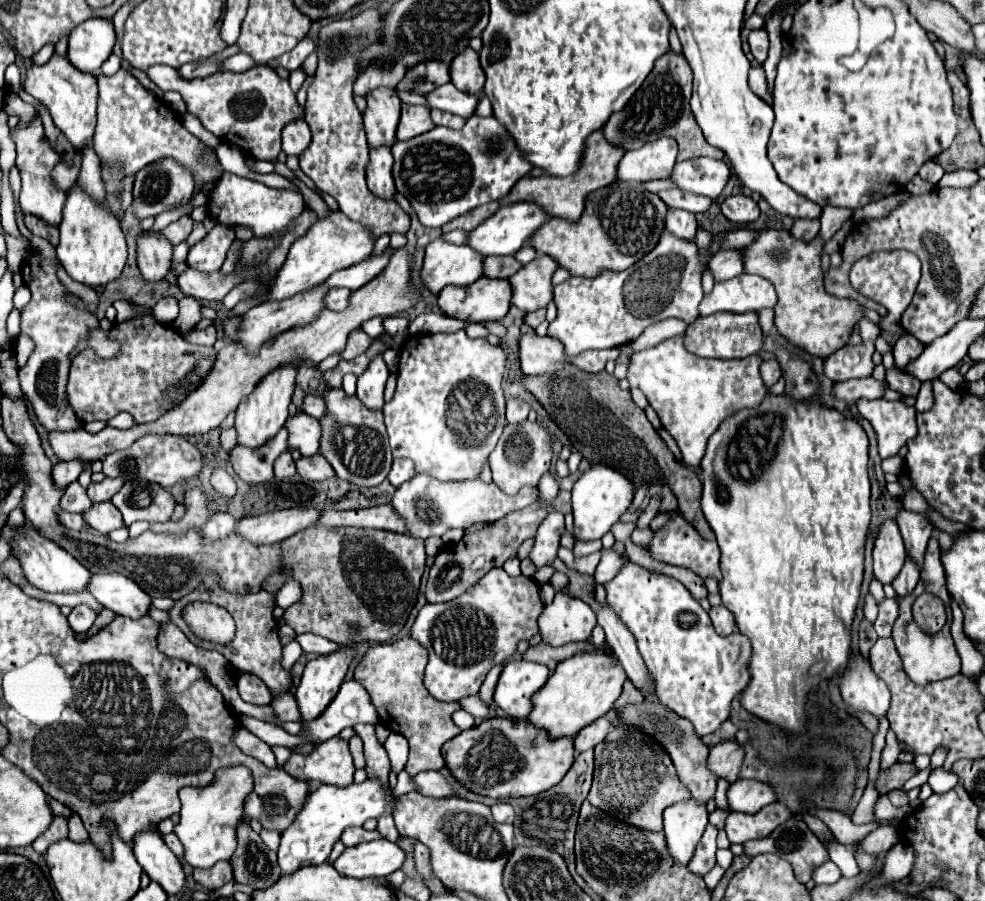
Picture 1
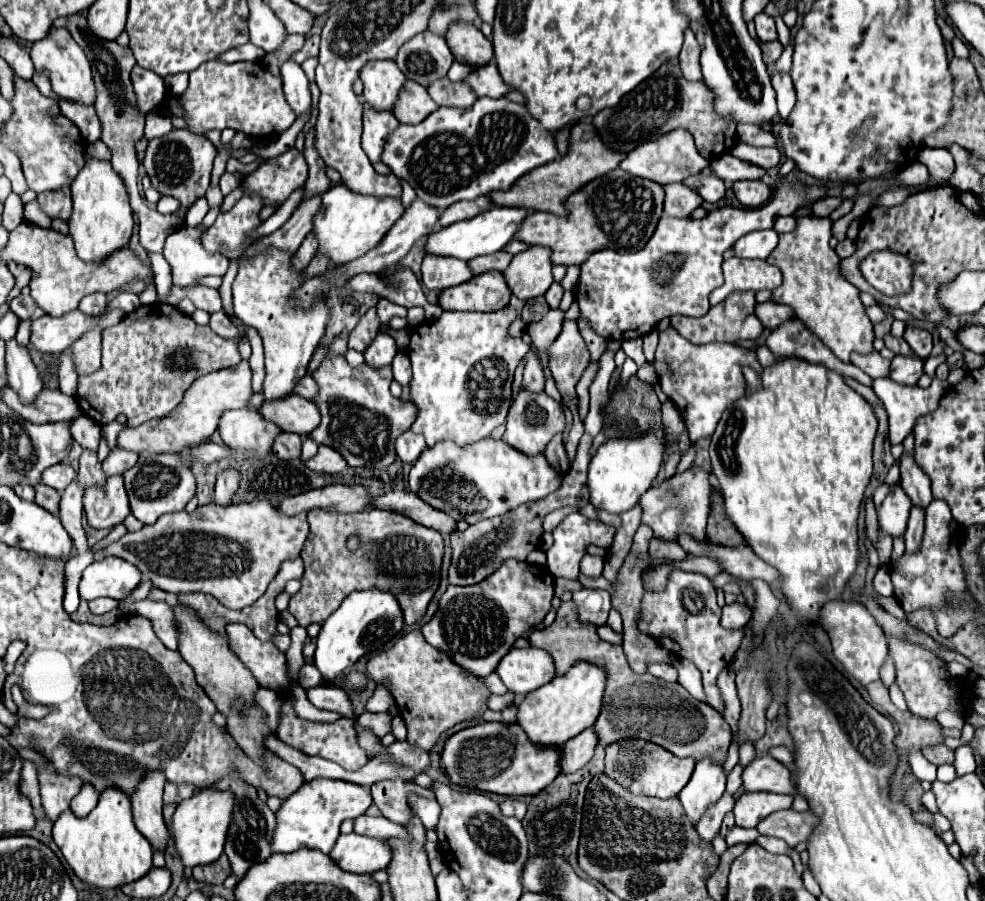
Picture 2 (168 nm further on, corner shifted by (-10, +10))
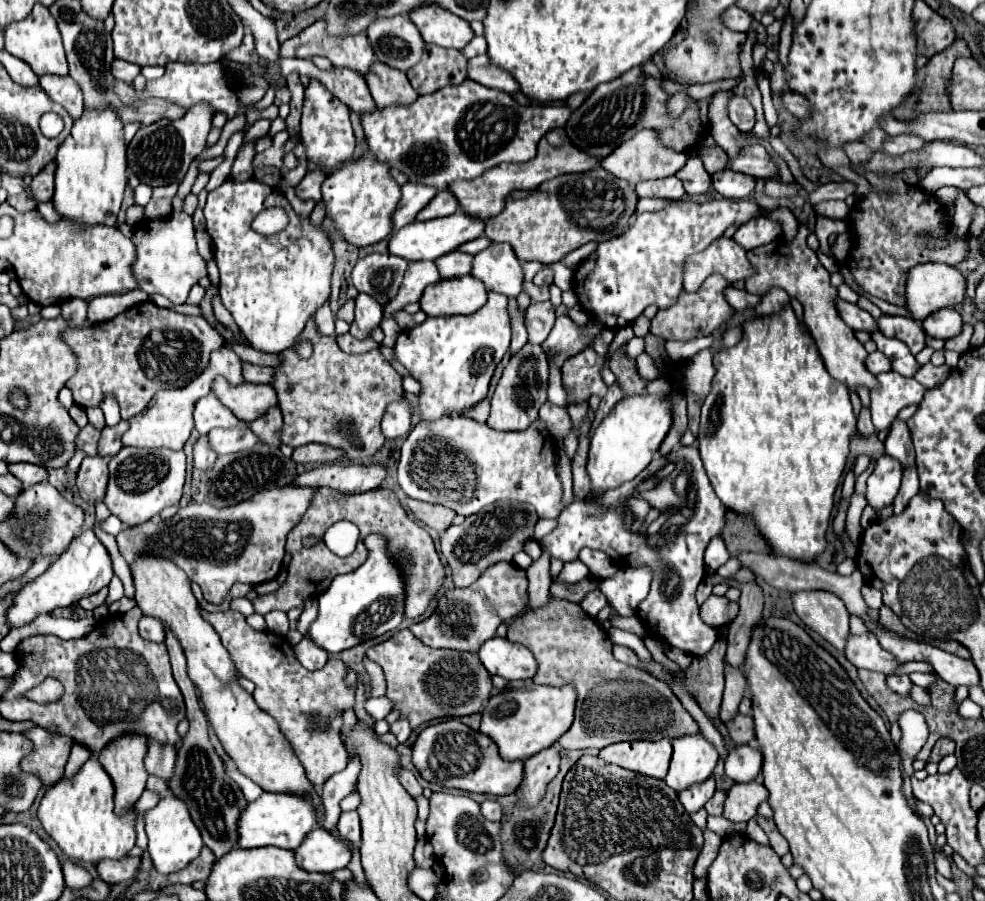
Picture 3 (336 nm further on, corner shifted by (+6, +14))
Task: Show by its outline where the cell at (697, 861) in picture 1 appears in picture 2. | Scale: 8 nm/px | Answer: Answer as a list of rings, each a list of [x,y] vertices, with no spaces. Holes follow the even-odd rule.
[[[724,794],[714,806],[708,808],[708,812],[704,814],[704,818],[700,820],[700,824],[696,826],[700,838],[708,844],[712,844],[712,840],[716,838],[720,826],[722,826],[722,820],[724,816],[734,808],[734,798],[730,794]]]

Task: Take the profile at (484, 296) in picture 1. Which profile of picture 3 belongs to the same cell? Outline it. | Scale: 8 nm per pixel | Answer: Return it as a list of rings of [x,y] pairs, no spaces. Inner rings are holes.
[[[472,276],[440,280],[428,286],[420,298],[426,316],[456,316],[476,312],[486,304],[486,288]]]

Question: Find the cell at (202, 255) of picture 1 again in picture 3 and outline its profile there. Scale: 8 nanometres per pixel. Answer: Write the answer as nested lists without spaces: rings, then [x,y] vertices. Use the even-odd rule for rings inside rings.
[[[254,178],[244,182],[226,180],[208,192],[204,218],[220,268],[222,304],[232,314],[248,344],[254,350],[270,354],[295,346],[301,358],[309,358],[312,346],[307,342],[296,344],[296,339],[304,330],[306,320],[314,316],[330,296],[334,252],[328,232],[322,226],[310,224],[310,218],[300,218],[284,194]],[[268,206],[282,206],[290,216],[290,224],[278,234],[262,236],[254,232],[250,224],[254,216]]]

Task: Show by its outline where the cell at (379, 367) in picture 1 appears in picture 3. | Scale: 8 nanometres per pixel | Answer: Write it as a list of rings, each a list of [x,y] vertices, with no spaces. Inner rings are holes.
[[[358,294],[355,298],[355,318],[350,326],[350,334],[358,340],[364,340],[382,320],[382,306],[376,298],[368,294]]]

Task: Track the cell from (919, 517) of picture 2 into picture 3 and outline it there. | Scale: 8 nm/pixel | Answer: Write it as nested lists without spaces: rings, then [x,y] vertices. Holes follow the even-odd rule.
[[[912,466],[912,470],[904,470],[902,486],[900,486],[900,490],[898,490],[896,498],[894,498],[894,514],[900,514],[906,508],[908,500],[918,494],[918,490],[920,490],[918,474],[916,474],[916,466]]]

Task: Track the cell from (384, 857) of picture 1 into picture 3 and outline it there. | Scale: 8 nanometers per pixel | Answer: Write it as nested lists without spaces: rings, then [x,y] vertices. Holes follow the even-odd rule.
[[[316,828],[294,850],[294,858],[302,870],[330,874],[338,868],[346,868],[352,854],[344,840],[336,840],[324,828]]]

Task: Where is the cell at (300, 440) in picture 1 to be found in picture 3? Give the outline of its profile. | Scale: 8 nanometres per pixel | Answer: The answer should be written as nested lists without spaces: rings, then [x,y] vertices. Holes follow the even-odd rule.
[[[216,378],[212,392],[226,408],[234,412],[236,418],[242,418],[244,422],[254,422],[268,408],[278,404],[276,390],[270,384],[242,382],[240,386],[232,386],[226,378]]]

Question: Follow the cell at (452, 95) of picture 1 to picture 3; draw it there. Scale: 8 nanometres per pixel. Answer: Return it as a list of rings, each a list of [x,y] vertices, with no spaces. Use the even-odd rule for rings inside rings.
[[[486,54],[470,60],[468,78],[476,80],[488,88],[496,88],[496,90],[502,90],[508,94],[516,94],[520,90],[518,82],[512,78],[512,74],[508,74],[506,70],[500,70],[498,66],[492,66],[492,62],[488,62]]]

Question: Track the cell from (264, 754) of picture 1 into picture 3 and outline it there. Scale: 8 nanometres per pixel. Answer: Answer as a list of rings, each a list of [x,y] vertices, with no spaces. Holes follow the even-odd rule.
[[[398,718],[398,720],[390,726],[390,732],[394,732],[394,734],[398,736],[398,740],[400,740],[400,742],[406,742],[406,740],[408,740],[408,736],[410,736],[410,724],[408,724],[408,720]]]

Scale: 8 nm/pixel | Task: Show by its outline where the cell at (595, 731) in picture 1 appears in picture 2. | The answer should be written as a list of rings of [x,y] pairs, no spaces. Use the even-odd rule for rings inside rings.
[[[586,728],[576,738],[568,740],[562,746],[562,752],[564,752],[562,772],[574,772],[574,770],[582,768],[584,764],[588,764],[590,758],[594,756],[596,746],[598,746],[598,738],[596,738],[596,730],[594,728]]]

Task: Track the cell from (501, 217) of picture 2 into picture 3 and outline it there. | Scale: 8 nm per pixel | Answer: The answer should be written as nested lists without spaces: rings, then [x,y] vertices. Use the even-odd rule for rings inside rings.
[[[458,210],[452,216],[446,218],[434,218],[426,222],[412,222],[412,226],[404,226],[404,230],[394,230],[390,242],[388,242],[388,252],[406,260],[436,260],[452,250],[456,250],[460,244],[478,238],[484,234],[484,222],[476,220],[462,210]]]

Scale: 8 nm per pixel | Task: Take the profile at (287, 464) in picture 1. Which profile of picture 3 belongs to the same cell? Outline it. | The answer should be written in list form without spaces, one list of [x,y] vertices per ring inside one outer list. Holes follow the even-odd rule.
[[[274,406],[272,410],[268,410],[268,414],[262,414],[260,418],[256,418],[250,428],[252,432],[266,444],[270,446],[280,446],[278,442],[278,430],[282,426],[282,414],[280,414],[280,408]]]

